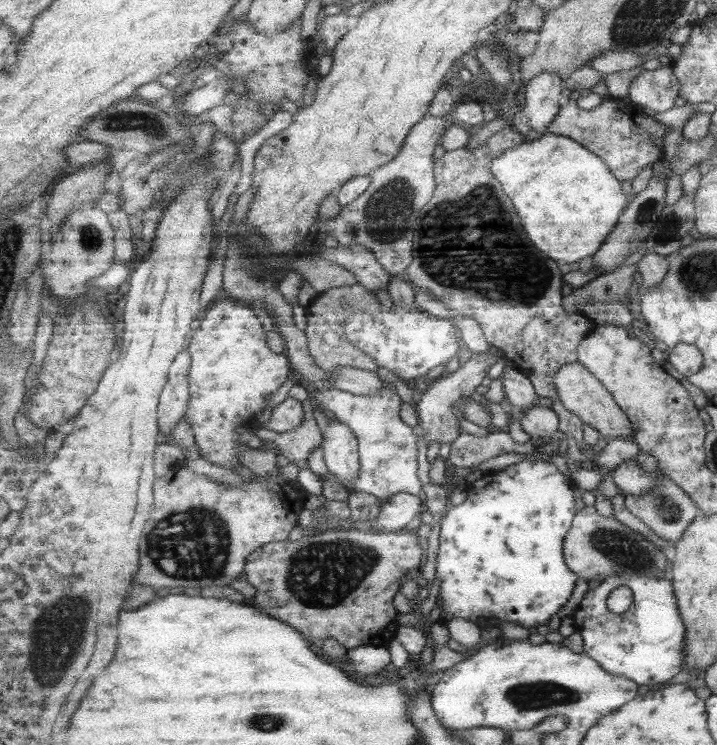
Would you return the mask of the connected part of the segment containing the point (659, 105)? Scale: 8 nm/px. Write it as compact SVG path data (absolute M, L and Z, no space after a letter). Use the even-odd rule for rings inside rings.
M670 66L655 70L644 69L632 81L628 99L640 109L651 108L656 113L666 112L675 106L679 88L679 80Z

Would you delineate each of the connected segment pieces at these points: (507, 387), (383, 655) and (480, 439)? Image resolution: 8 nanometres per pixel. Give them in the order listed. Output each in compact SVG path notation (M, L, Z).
M505 359L505 363L502 373L502 388L504 388L508 402L516 408L521 408L524 412L528 408L538 406L541 396L536 394L533 385L530 383L530 378L522 371L514 368L508 359Z
M363 645L348 650L347 656L362 678L372 678L392 664L392 654L387 646Z
M492 430L485 436L460 433L452 443L451 457L454 466L470 468L505 452L532 453L538 442L531 440L516 443L508 430Z

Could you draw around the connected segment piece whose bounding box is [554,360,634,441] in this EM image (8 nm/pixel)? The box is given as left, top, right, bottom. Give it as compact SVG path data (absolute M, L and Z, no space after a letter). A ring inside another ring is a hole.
M578 360L561 366L554 377L554 386L559 394L560 402L566 410L576 414L583 424L589 424L598 430L606 440L617 436L629 438L633 430L626 413L616 404L612 394L597 378Z

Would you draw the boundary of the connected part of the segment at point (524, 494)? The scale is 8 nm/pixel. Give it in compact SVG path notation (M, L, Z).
M524 459L516 464L511 464L498 472L483 474L482 477L472 483L466 483L466 500L456 507L448 509L448 515L442 521L442 531L440 533L440 547L438 550L437 573L440 579L442 614L445 622L450 622L454 618L464 618L468 622L476 624L480 628L499 627L502 624L516 624L516 626L540 627L546 626L552 617L571 598L578 576L576 576L567 566L563 557L563 544L566 533L570 530L574 515L576 514L576 504L574 502L573 485L570 479L566 479L560 470L547 461L532 461Z

